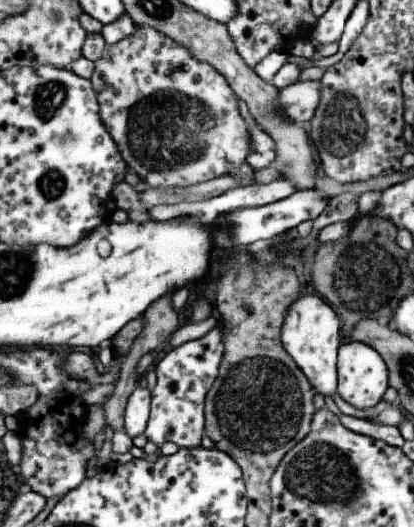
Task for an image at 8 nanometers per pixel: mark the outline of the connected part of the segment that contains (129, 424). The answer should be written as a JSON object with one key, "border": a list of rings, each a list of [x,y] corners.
{"border":[[[137,387],[128,397],[124,413],[124,431],[130,438],[141,435],[146,430],[150,416],[151,392],[146,387]]]}

